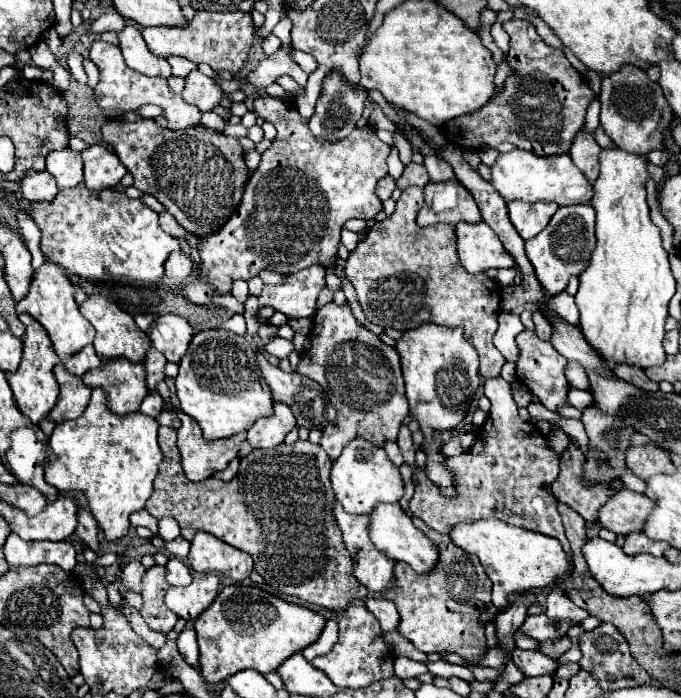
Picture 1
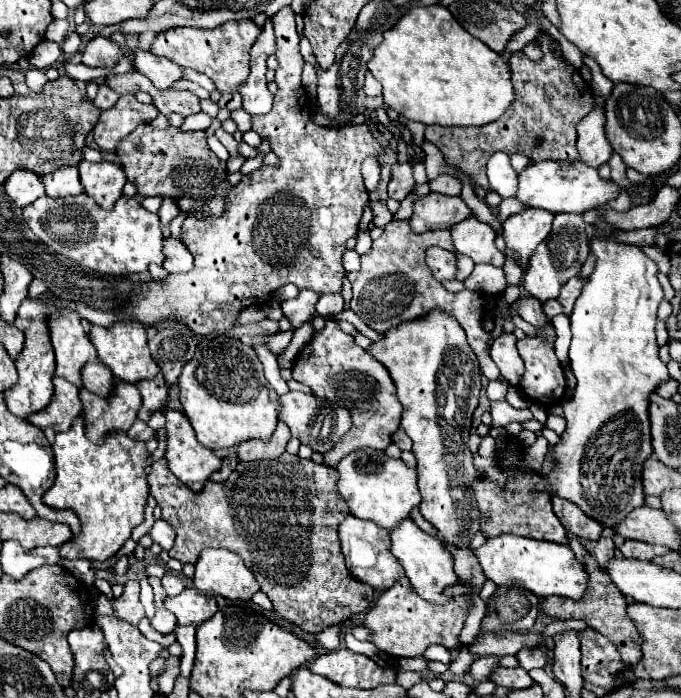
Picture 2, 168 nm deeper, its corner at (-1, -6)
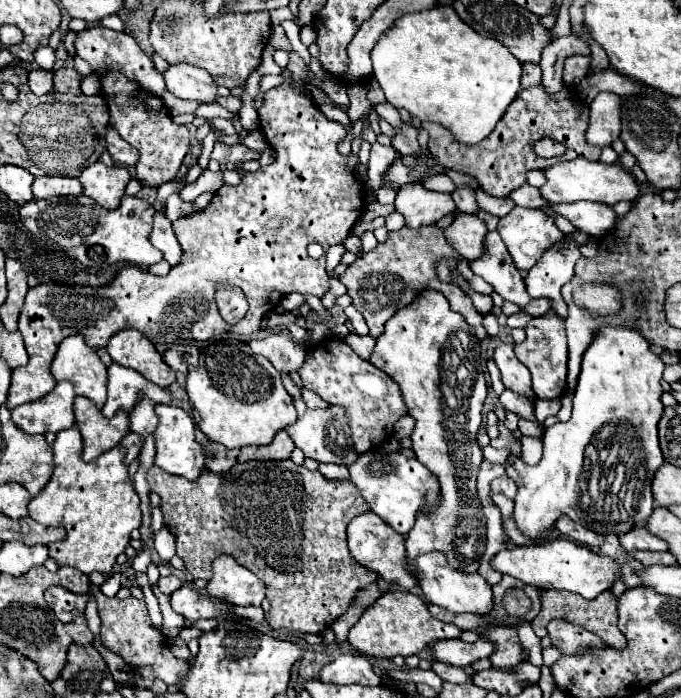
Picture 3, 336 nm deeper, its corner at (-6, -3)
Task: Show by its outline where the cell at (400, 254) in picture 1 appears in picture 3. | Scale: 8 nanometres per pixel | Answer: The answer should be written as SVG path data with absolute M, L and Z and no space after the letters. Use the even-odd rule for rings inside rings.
M435 225L433 227L419 227L419 229L403 227L399 231L391 231L387 235L385 243L379 243L373 251L363 253L361 259L357 259L343 275L339 275L339 281L349 289L349 297L353 299L355 309L365 317L365 321L371 329L369 335L379 337L383 333L387 319L391 319L399 309L411 305L421 295L421 291L435 289L447 297L453 311L457 311L465 317L465 321L473 327L479 341L483 341L487 337L487 331L481 325L481 313L473 307L471 297L467 293L463 293L459 289L459 285L439 281L439 277L435 273L435 263L441 257L455 258L457 263L464 260L447 243L443 229L439 229Z

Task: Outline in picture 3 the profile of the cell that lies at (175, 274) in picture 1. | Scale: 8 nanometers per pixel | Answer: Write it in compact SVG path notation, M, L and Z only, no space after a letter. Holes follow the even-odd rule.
M155 213L153 219L153 233L149 237L153 241L153 245L157 249L163 251L163 257L171 263L171 265L179 265L181 261L181 243L177 241L171 221L163 215L163 213Z

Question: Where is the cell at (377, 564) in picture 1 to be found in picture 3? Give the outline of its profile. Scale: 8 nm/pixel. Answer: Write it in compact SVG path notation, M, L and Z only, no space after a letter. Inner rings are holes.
M371 511L353 517L351 523L347 525L347 537L349 537L349 551L351 551L351 555L363 567L373 569L385 581L397 583L405 591L411 591L417 585L417 581L413 581L413 575L403 567L403 561L405 561L405 545L403 545L405 537L399 535L397 531L393 531L381 517L377 517Z

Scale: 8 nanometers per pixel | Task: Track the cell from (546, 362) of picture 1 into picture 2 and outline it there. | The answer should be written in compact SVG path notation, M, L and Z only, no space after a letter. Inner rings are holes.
M548 324L542 330L536 330L534 338L524 338L518 342L518 352L520 358L524 360L526 372L522 376L522 384L520 390L532 400L532 402L540 402L540 404L552 404L552 402L560 402L564 396L564 372L562 366L554 354L554 340L556 340L556 332L554 326Z

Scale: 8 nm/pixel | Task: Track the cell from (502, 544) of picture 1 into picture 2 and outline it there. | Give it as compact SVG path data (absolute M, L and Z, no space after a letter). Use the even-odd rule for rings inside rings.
M512 534L488 538L484 546L474 550L482 572L488 580L496 582L498 586L506 584L518 584L522 588L528 588L530 592L536 592L536 596L566 596L572 600L578 600L584 596L588 586L588 574L582 566L582 562L574 556L570 546L556 544L556 542L540 542L532 538L520 538Z

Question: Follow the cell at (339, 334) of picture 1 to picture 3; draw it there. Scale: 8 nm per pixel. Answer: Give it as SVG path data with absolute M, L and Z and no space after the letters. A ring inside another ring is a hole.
M343 339L321 341L305 357L299 369L303 387L321 395L327 403L341 403L349 413L349 427L353 431L353 447L357 453L374 451L393 437L393 425L407 415L407 405L401 397L399 385L381 369L361 359Z

